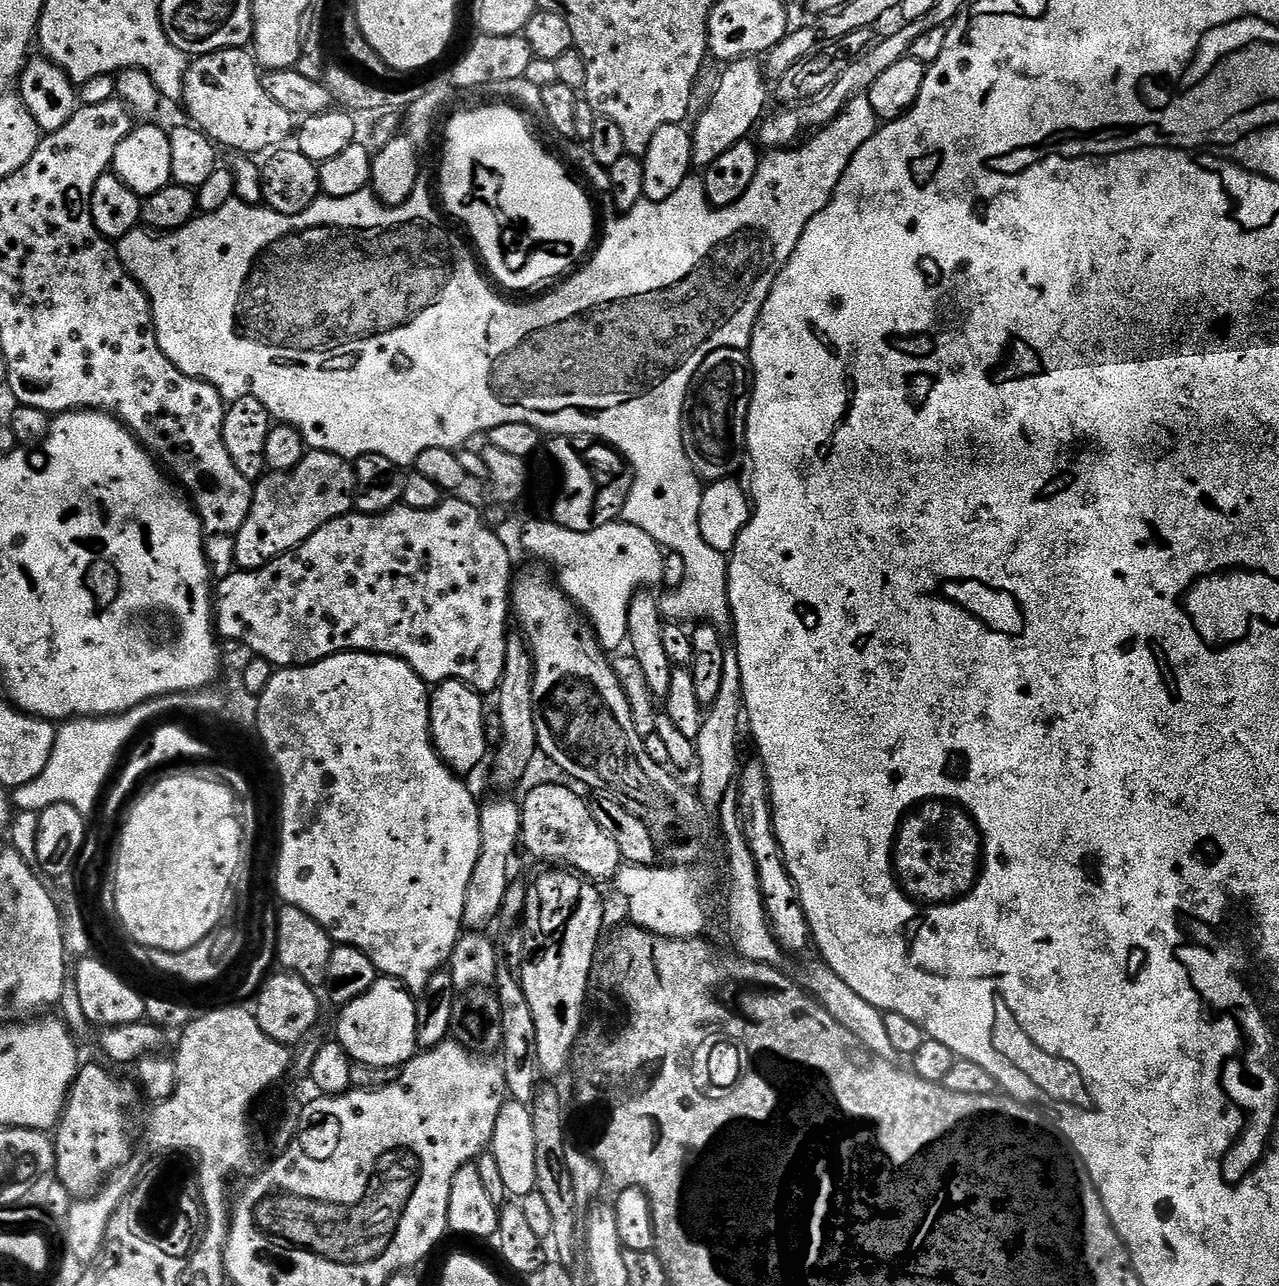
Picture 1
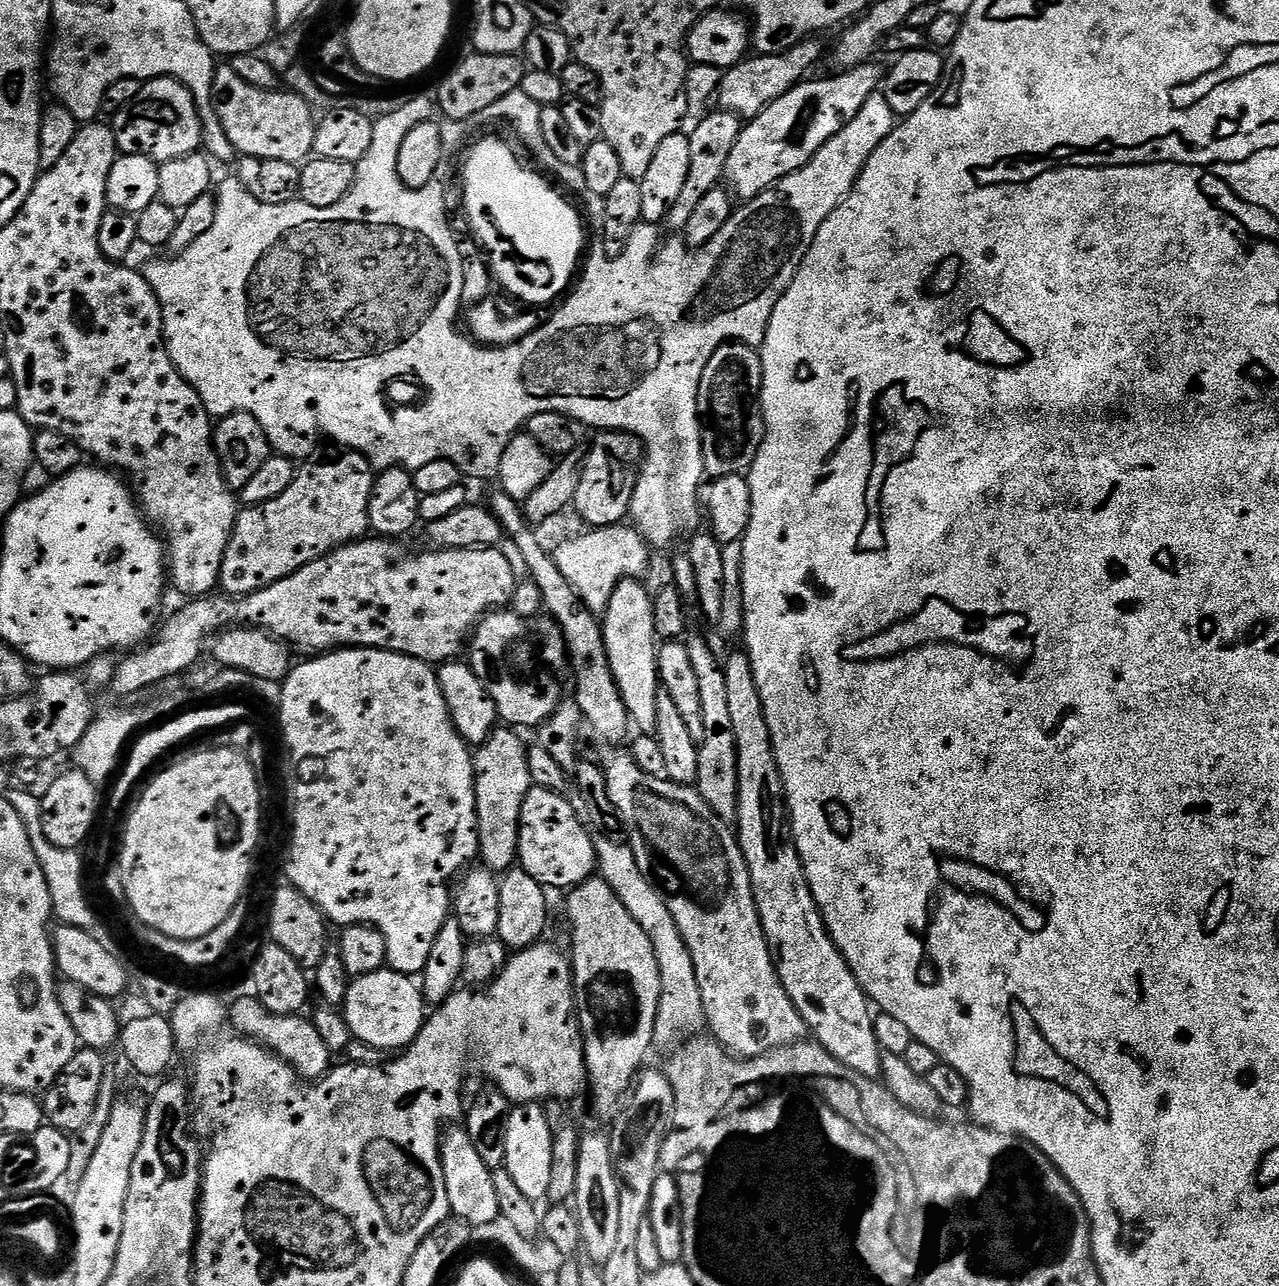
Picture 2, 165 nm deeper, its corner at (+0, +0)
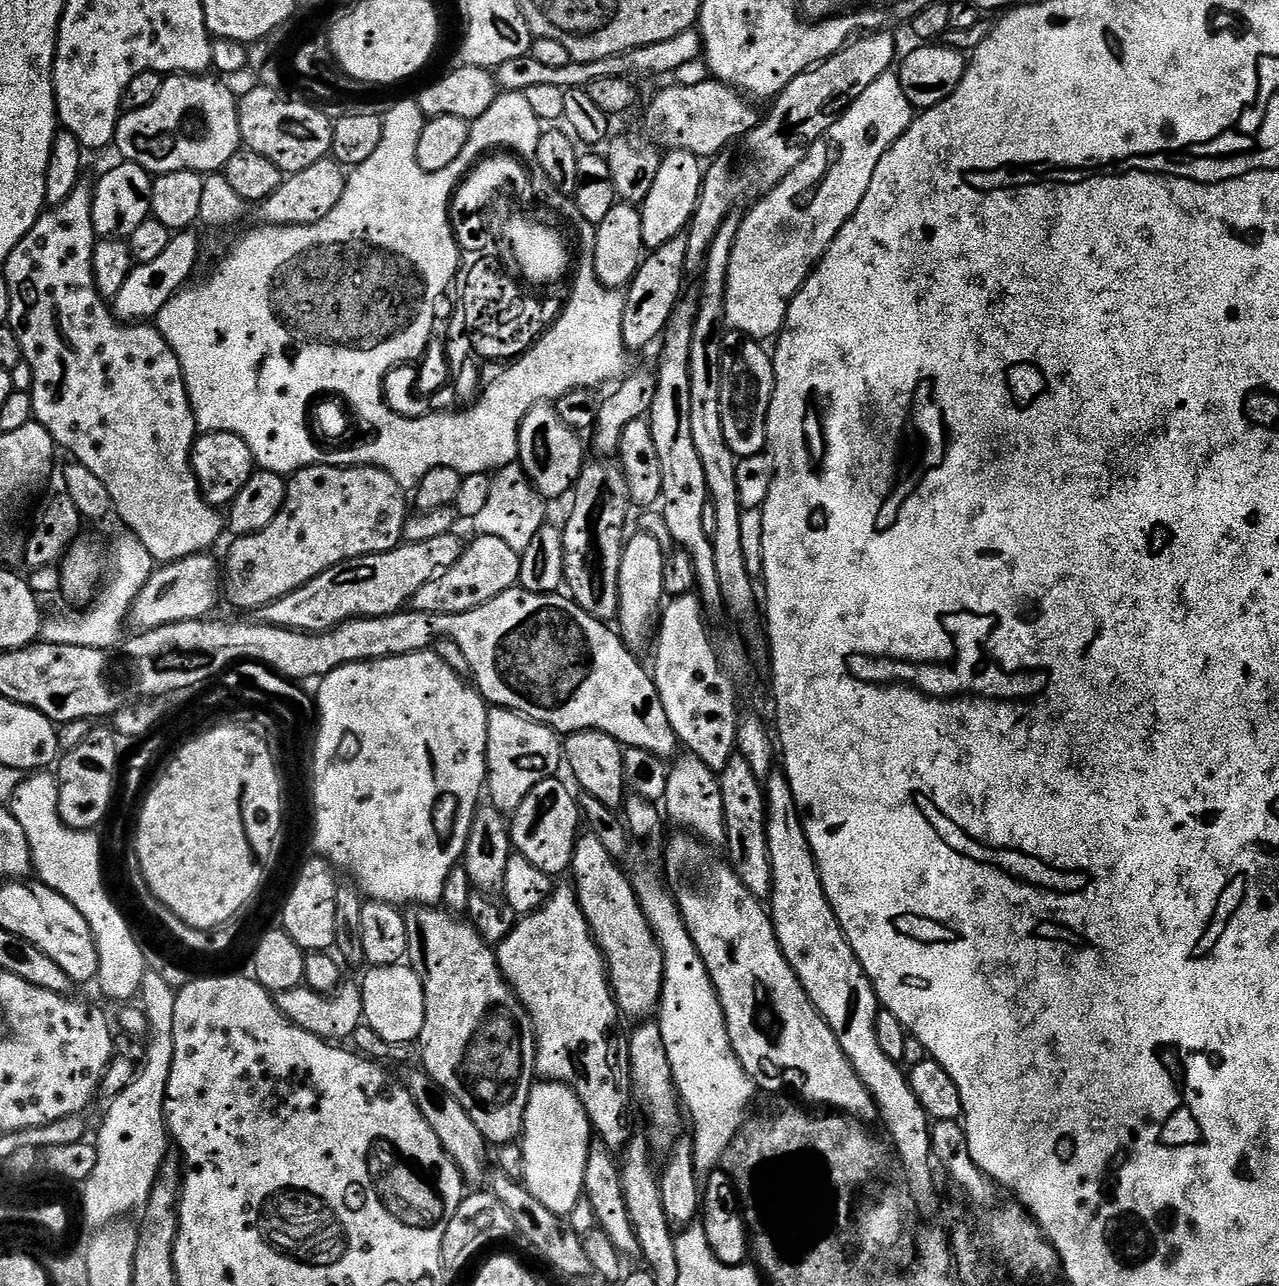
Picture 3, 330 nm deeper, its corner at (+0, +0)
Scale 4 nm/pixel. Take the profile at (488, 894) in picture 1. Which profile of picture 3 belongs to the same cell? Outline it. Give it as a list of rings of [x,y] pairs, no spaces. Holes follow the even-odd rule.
[[[493,707],[488,714],[488,778],[486,796],[490,803],[503,814],[511,814],[522,806],[522,798],[538,786],[538,782],[551,780],[562,768],[562,740],[547,724],[534,722],[528,716],[521,716],[508,708]]]

